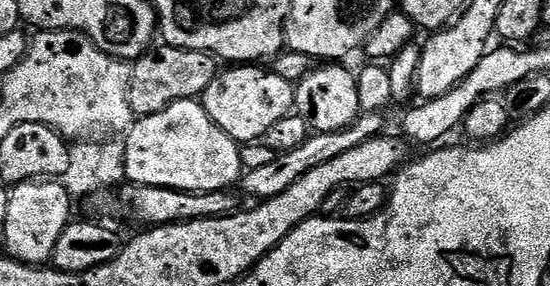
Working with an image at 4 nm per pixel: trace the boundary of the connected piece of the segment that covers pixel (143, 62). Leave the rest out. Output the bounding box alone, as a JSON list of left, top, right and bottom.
[130,45,219,116]

